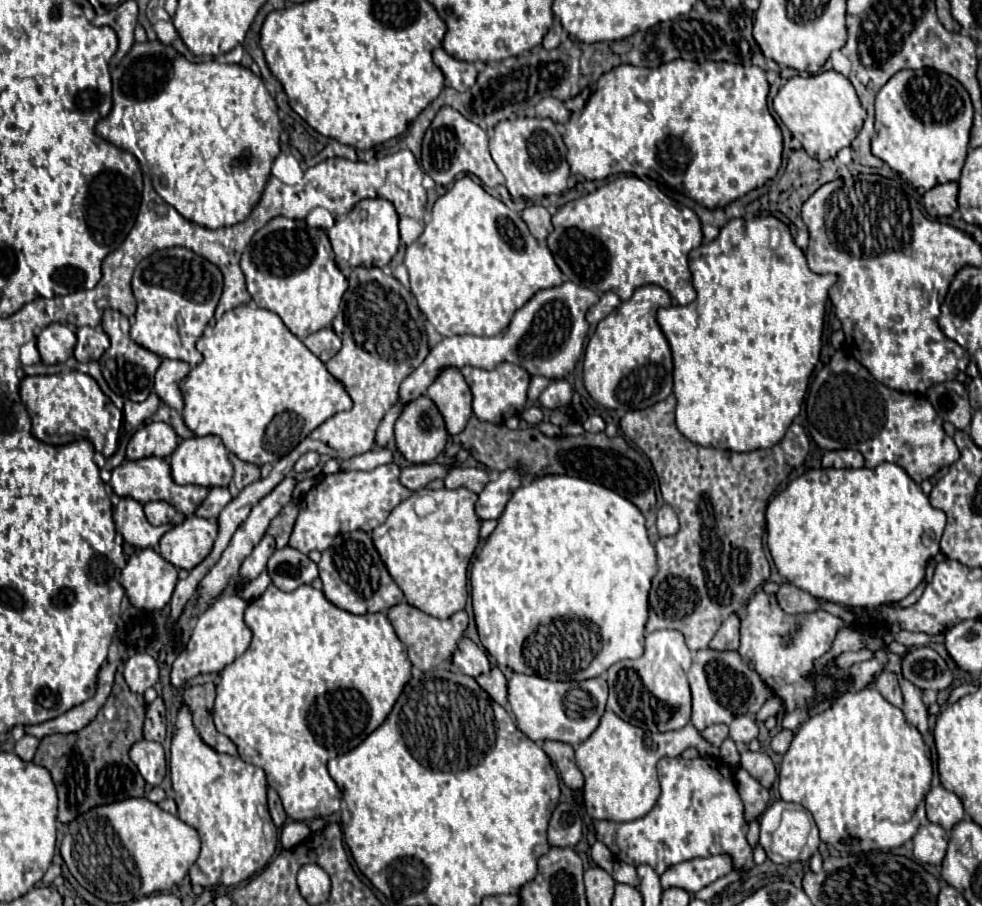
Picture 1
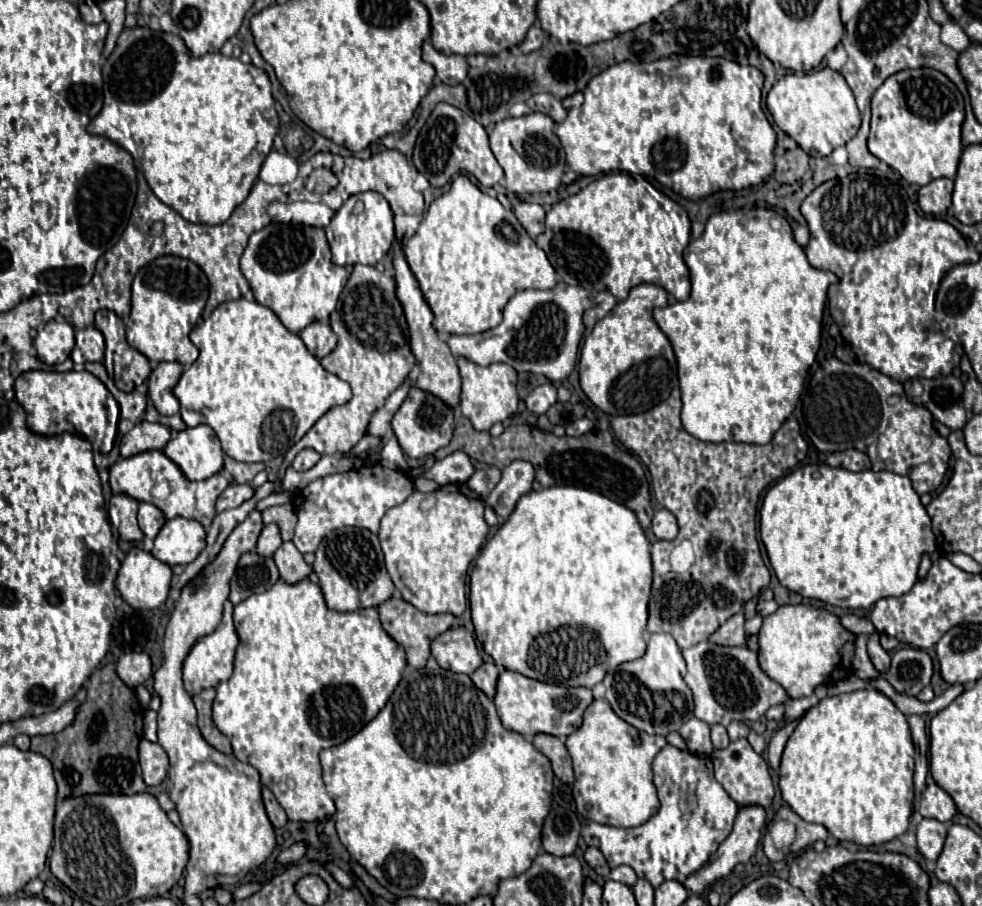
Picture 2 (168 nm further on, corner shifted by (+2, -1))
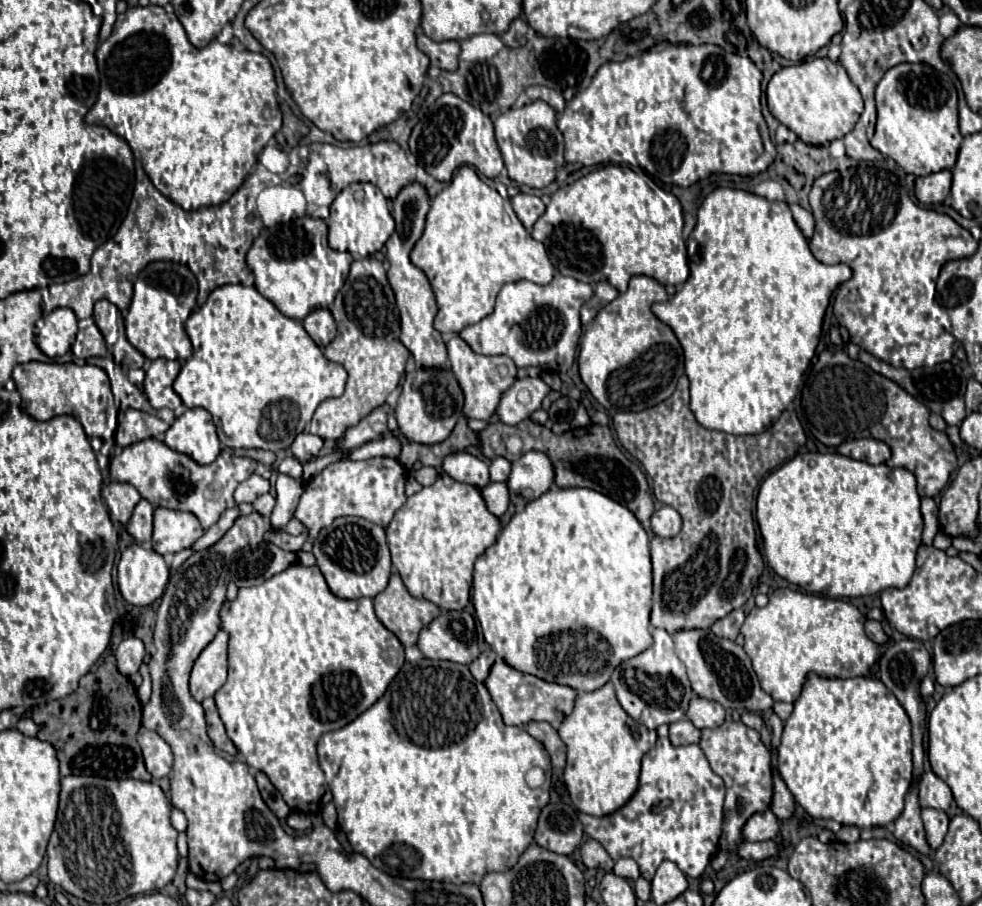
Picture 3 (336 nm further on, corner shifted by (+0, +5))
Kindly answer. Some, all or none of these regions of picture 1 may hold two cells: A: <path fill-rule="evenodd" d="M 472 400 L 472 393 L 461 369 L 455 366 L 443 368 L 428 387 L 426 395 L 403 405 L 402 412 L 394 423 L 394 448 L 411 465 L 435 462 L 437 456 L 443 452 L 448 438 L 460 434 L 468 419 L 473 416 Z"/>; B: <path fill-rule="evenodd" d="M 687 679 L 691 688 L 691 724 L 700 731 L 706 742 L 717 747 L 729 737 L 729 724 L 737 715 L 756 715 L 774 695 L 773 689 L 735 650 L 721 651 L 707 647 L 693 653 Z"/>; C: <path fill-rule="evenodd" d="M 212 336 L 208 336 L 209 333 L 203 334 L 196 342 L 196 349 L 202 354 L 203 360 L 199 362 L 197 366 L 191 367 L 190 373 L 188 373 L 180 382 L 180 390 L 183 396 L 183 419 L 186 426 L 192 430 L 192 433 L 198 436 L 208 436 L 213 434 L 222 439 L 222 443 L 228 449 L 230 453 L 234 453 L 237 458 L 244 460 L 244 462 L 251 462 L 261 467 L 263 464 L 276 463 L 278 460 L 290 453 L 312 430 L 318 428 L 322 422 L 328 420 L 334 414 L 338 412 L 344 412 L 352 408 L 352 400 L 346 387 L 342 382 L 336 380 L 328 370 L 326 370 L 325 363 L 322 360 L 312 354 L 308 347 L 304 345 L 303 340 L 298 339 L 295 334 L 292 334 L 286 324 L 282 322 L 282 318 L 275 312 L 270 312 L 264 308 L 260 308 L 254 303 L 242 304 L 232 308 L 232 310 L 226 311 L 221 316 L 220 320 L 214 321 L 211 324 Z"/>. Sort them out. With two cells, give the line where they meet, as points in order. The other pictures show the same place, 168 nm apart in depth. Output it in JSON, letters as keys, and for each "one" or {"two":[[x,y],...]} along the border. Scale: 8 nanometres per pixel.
{"A":{"two":[[424,395],[427,395],[433,401],[441,413],[445,430],[449,436]]},"B":{"two":[[728,725],[718,722],[710,724],[700,731]]},"C":"one"}

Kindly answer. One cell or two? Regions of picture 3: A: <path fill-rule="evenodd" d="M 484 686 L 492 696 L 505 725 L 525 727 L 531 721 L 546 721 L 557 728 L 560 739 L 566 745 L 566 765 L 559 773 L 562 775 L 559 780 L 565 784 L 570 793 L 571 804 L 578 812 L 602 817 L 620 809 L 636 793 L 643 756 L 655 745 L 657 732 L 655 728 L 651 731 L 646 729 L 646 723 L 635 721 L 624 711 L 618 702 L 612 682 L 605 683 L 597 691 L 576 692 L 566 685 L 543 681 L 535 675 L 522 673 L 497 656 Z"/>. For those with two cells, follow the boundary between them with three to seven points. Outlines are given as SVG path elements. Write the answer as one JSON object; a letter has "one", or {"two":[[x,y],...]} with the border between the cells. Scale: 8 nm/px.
{"A":{"two":[[577,692],[571,711],[557,727]]}}

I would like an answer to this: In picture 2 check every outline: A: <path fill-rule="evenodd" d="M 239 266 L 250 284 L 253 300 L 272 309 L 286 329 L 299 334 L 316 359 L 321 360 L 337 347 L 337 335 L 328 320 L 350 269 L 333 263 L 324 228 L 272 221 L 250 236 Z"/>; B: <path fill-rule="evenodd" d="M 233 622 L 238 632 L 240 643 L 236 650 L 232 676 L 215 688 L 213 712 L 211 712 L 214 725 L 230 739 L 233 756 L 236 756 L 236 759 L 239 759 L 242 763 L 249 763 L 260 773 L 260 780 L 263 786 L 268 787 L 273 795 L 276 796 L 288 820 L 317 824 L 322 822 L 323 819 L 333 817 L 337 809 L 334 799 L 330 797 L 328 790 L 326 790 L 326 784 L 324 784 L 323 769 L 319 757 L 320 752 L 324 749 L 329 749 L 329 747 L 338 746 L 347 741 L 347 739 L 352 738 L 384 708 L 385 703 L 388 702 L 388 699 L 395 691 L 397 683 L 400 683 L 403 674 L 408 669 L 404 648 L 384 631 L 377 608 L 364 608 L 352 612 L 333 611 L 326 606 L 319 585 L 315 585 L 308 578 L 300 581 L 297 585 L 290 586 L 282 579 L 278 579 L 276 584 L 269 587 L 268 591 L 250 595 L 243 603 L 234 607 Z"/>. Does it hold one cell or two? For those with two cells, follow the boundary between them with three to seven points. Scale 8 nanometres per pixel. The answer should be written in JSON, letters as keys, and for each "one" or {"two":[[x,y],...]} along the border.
{"A":{"two":[[327,321],[311,322],[298,333]]},"B":"one"}

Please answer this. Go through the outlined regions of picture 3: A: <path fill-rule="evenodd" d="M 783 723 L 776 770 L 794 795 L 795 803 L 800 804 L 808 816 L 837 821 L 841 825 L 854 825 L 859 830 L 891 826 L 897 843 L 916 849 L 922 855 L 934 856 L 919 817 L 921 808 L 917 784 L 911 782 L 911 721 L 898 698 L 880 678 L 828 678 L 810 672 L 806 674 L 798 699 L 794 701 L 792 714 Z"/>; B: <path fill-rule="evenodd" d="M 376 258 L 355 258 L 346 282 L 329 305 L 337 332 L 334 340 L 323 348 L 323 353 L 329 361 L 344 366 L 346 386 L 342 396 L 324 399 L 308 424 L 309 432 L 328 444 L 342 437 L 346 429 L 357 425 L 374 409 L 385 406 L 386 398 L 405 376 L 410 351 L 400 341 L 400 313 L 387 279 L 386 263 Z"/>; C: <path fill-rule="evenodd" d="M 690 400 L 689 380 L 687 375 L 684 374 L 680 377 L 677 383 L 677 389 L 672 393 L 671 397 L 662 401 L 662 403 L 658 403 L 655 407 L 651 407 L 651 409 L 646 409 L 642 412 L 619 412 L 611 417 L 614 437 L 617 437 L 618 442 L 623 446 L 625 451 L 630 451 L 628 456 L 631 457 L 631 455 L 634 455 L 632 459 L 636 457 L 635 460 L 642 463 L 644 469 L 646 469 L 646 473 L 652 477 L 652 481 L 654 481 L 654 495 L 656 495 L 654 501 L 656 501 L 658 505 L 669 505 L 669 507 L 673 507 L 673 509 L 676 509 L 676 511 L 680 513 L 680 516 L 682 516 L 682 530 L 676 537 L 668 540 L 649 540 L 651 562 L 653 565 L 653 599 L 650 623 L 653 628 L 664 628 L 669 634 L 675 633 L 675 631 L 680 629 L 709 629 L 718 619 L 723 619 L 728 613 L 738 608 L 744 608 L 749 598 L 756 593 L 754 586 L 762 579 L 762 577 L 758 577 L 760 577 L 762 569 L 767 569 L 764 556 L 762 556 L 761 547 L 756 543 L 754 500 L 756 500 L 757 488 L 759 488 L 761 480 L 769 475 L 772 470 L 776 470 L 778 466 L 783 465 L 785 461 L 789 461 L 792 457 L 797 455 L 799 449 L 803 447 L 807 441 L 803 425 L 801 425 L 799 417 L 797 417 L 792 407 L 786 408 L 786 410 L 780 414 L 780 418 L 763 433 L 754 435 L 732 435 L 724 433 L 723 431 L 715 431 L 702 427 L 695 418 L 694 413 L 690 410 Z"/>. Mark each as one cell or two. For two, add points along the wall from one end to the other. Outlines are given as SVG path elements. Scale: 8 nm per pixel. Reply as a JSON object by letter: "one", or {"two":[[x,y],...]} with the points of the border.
{"A":{"two":[[912,783],[904,795],[902,810],[891,826]]},"B":"one","C":"one"}

